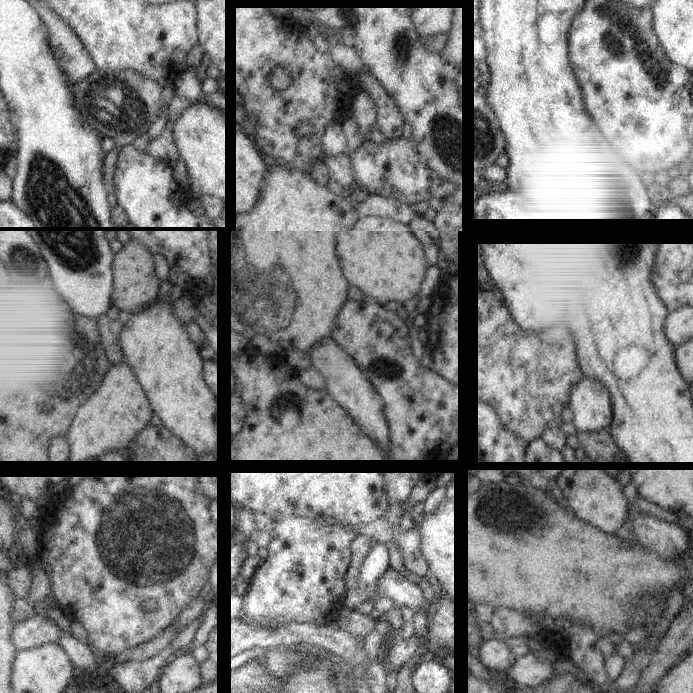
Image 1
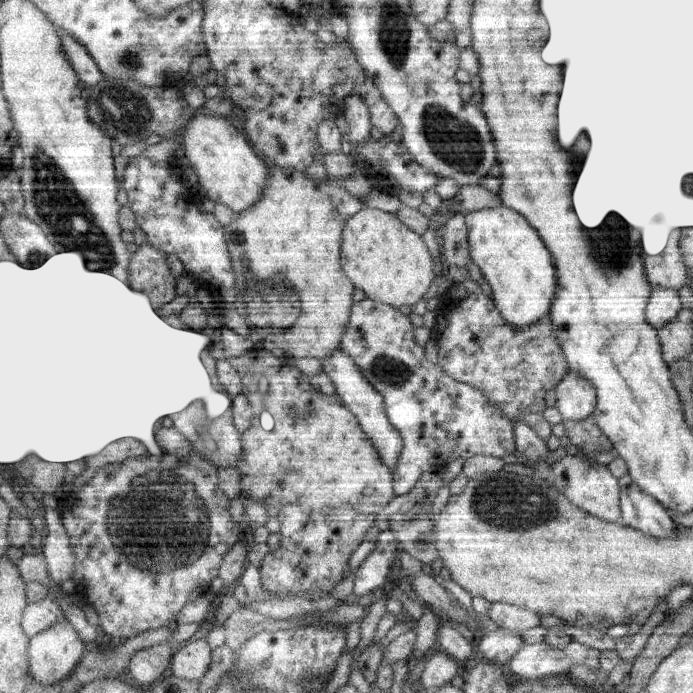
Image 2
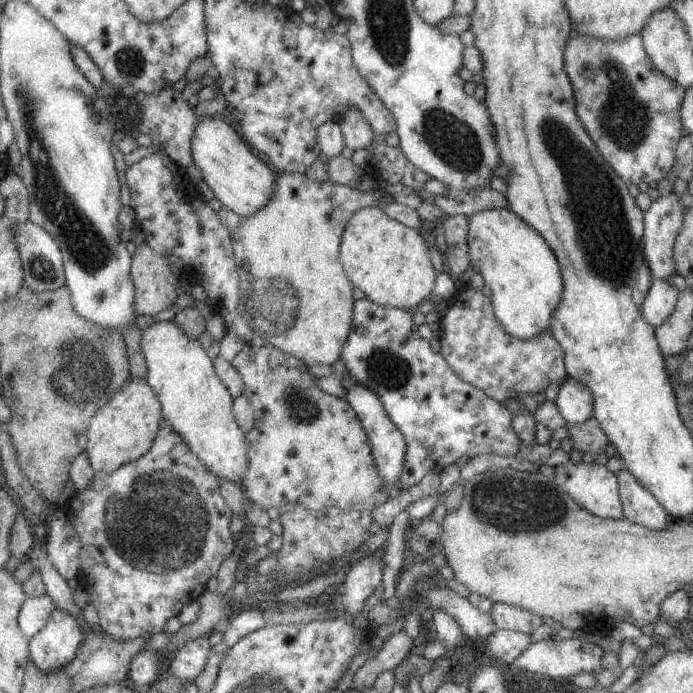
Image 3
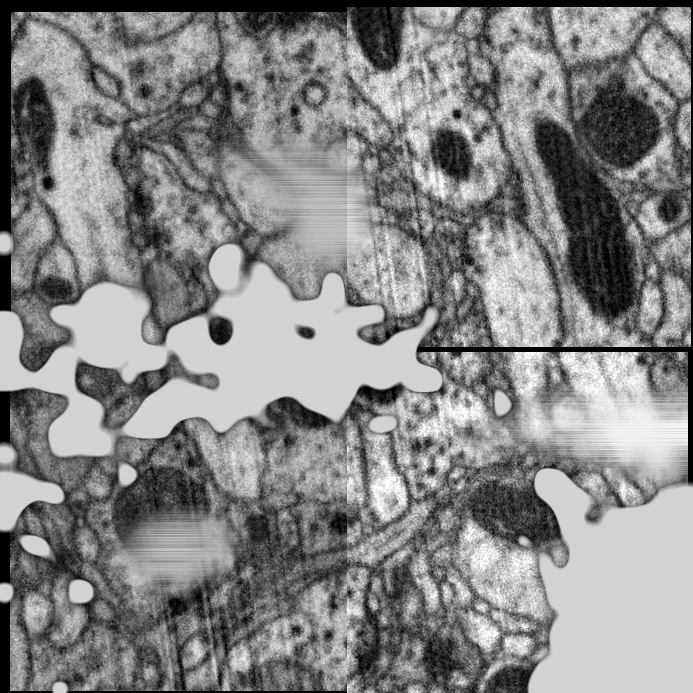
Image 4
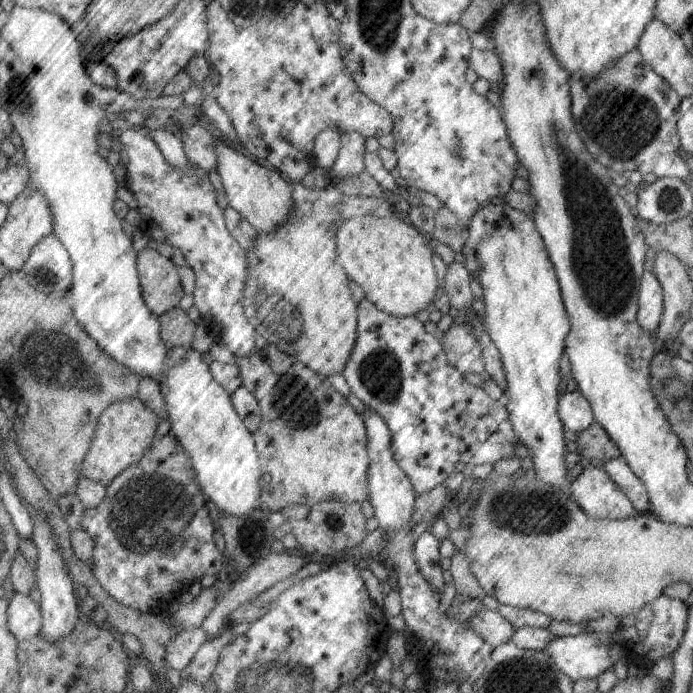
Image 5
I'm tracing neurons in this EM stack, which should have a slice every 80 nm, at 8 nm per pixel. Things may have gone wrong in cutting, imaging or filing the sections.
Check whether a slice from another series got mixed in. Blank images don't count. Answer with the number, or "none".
none

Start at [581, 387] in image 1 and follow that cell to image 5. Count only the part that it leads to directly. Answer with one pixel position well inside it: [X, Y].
[575, 413]

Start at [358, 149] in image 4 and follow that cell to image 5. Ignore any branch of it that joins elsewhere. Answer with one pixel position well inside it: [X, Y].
[350, 161]

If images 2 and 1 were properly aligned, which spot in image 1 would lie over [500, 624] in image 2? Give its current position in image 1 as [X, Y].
[505, 632]

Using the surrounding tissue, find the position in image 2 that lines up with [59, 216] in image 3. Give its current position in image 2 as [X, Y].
[59, 216]

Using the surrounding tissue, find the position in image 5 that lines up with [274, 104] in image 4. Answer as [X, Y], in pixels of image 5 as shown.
[264, 92]

